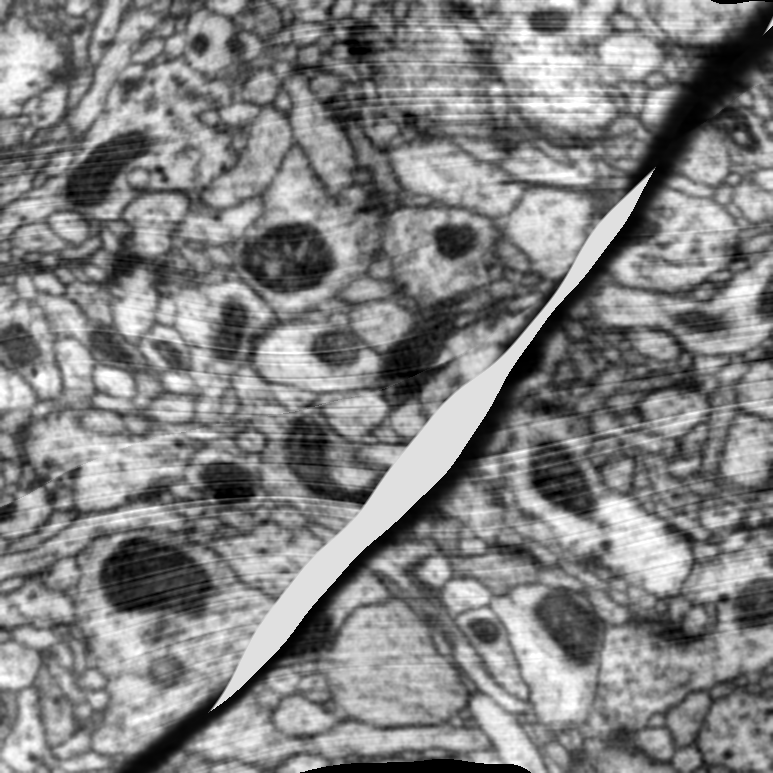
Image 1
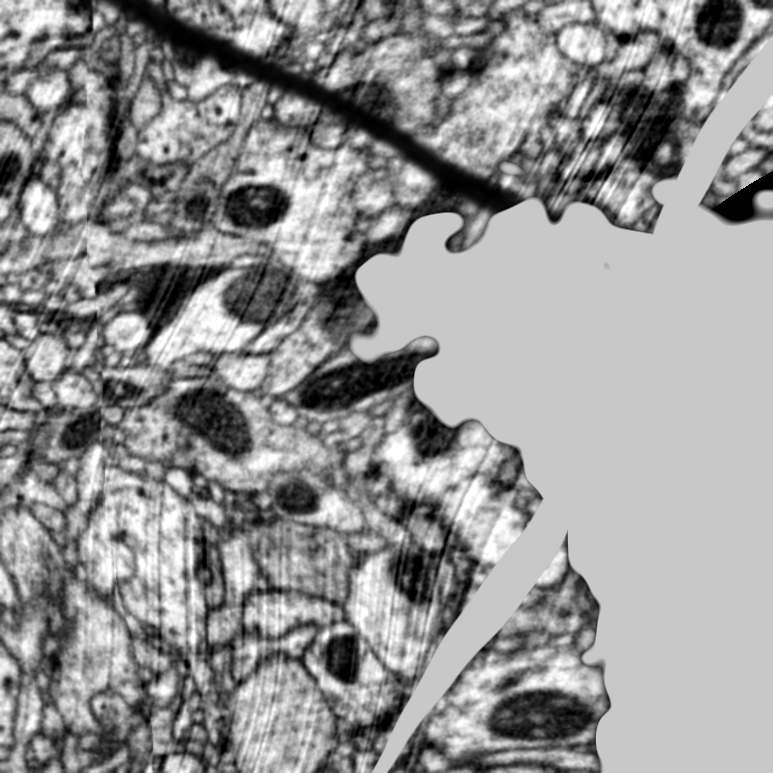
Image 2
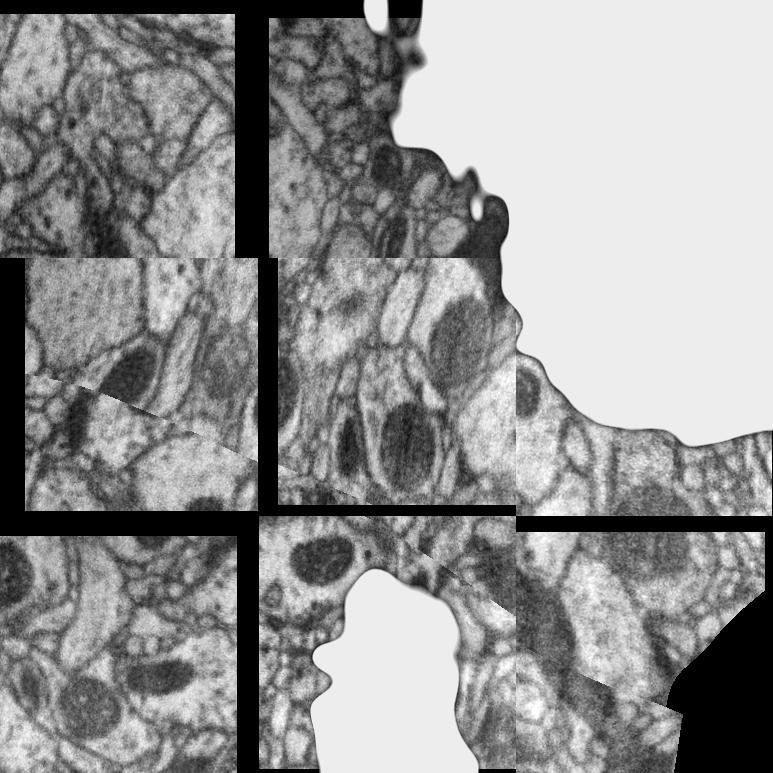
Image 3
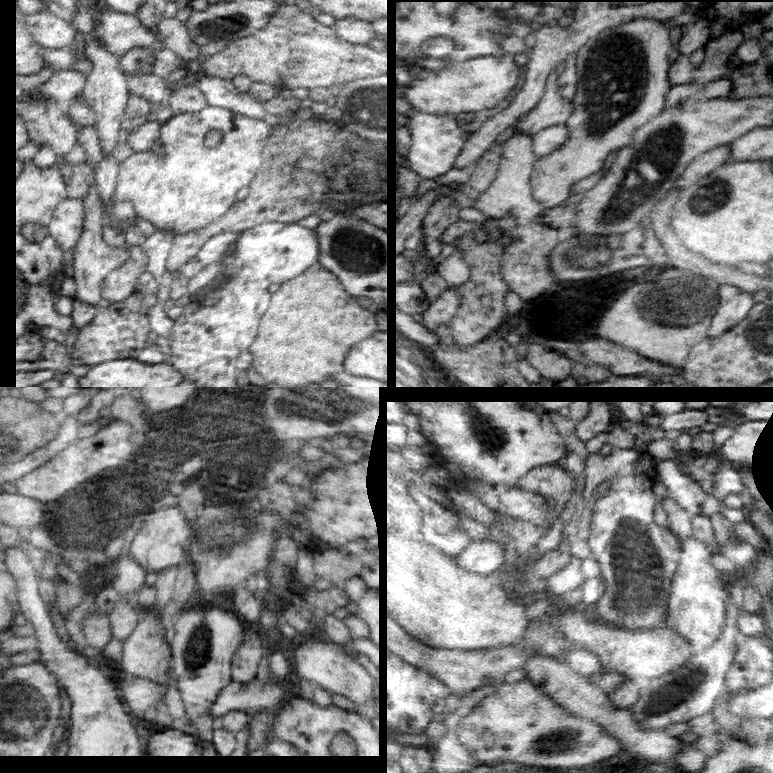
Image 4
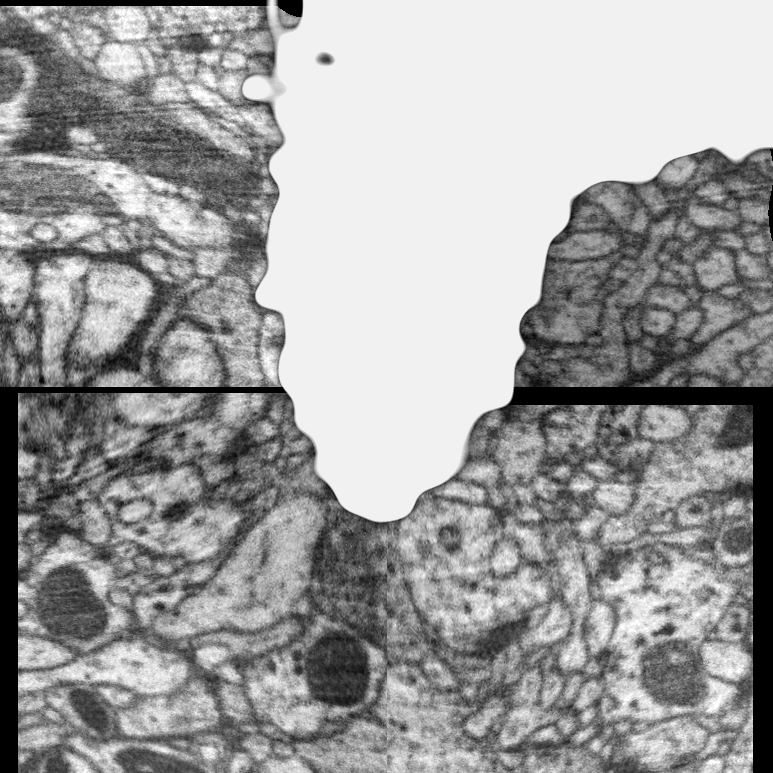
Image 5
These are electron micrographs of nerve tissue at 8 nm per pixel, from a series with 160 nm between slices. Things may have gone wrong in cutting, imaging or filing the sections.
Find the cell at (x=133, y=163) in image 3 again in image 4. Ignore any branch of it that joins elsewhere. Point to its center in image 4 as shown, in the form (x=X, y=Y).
(x=311, y=167)

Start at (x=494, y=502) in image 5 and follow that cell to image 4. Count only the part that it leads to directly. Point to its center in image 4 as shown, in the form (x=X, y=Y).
(x=220, y=92)

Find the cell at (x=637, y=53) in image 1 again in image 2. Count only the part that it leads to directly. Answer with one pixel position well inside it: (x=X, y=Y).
(x=587, y=45)

